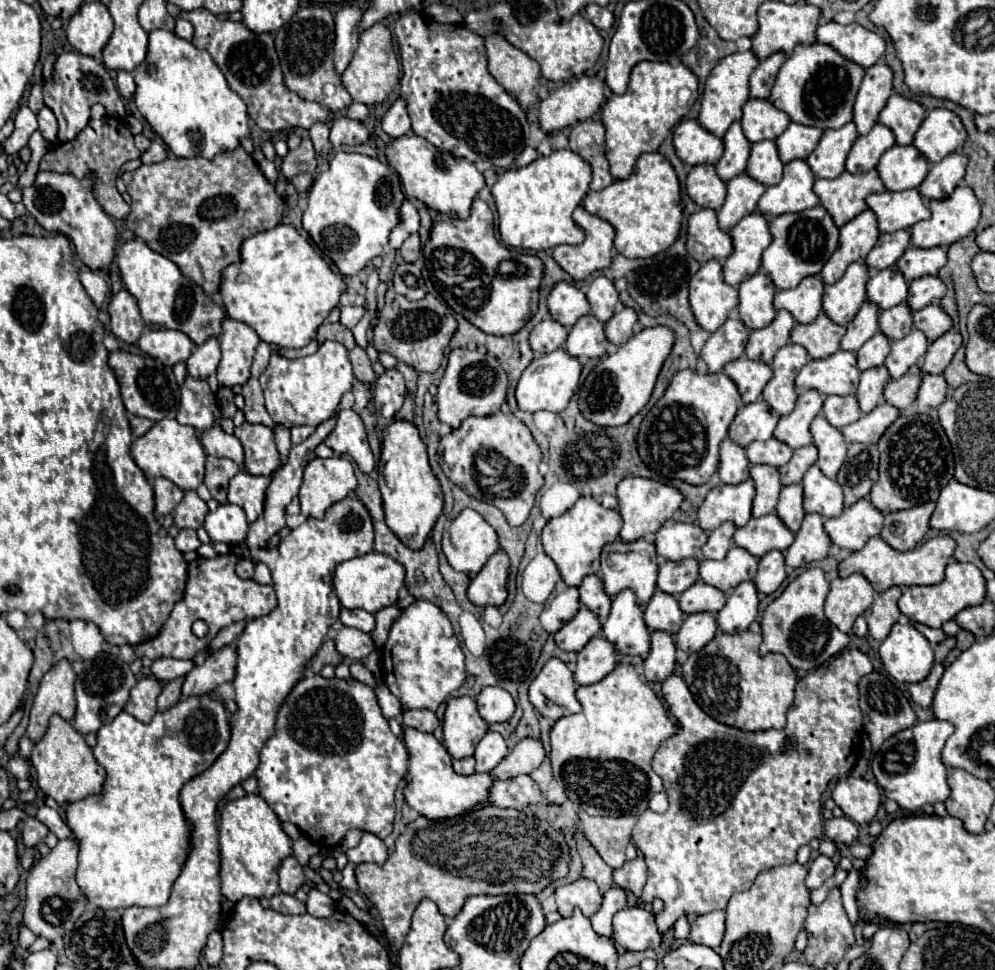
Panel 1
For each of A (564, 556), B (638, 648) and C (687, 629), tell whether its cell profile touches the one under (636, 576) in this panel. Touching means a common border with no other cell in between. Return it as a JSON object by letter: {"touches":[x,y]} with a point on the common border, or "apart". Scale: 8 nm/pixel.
{"A":{"touches":[601,551]},"B":{"touches":[634,593]},"C":"apart"}

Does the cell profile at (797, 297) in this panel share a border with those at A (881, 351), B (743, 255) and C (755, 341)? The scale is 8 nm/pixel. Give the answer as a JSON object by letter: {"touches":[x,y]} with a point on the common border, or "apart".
{"A":"apart","B":"apart","C":{"touches":[790,313]}}

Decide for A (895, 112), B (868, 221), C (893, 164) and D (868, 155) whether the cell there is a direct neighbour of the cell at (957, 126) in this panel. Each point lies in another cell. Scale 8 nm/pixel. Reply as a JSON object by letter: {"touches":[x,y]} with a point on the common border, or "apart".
{"A":{"touches":[919,125]},"B":"apart","C":{"touches":[921,153]},"D":"apart"}

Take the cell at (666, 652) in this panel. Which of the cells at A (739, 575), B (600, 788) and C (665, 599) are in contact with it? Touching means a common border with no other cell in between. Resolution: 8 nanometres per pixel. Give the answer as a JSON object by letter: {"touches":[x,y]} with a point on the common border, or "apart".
{"A":"apart","B":{"touches":[643,676]},"C":{"touches":[663,630]}}

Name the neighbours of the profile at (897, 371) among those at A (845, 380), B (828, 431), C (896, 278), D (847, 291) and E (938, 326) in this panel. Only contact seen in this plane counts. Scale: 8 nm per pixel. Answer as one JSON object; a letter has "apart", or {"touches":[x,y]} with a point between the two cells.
{"A":"apart","B":"apart","C":"apart","D":"apart","E":{"touches":[924,334]}}

